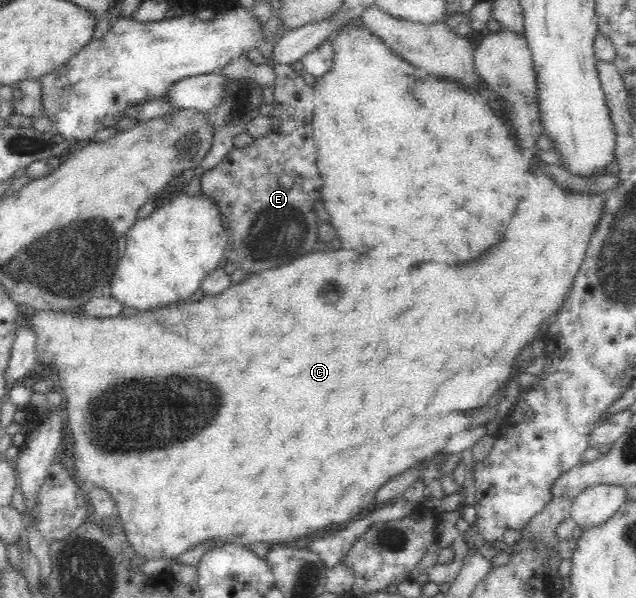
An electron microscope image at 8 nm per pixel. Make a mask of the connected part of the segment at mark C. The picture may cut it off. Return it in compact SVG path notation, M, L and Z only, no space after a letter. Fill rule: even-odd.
M501 29L496 34L489 33L473 50L472 58L483 90L497 104L496 110L509 127L515 145L520 148L520 154L528 160L528 170L524 172L524 178L530 178L522 186L520 204L516 206L506 236L500 238L478 258L464 264L444 266L422 262L412 268L406 268L404 276L404 268L396 260L376 262L366 254L346 248L312 250L292 260L292 264L282 264L272 270L260 270L256 274L249 273L250 276L242 282L231 284L220 294L204 295L204 298L197 302L191 299L183 300L138 310L131 316L99 317L79 309L34 309L28 316L24 313L19 316L21 325L35 336L35 361L58 374L56 383L59 383L66 394L67 420L70 422L76 446L73 458L76 479L84 486L94 485L108 489L108 493L116 502L124 531L140 555L146 555L148 560L175 560L184 552L208 540L215 540L217 544L224 541L240 543L248 547L256 542L270 545L287 543L312 532L342 526L356 517L356 514L372 507L375 494L382 484L414 468L420 461L444 448L449 438L444 438L440 426L436 424L436 418L440 414L482 408L490 402L492 396L501 392L500 385L508 382L514 374L514 356L518 356L526 344L537 339L544 321L558 312L564 302L564 296L569 293L574 277L584 262L592 234L602 218L608 191L590 194L582 190L576 192L572 188L564 188L562 184L552 180L547 164L538 157L538 140L545 135L546 129L539 109L538 75L534 57L523 32ZM392 270L400 272L400 280L390 280ZM404 278L410 282L410 286L400 284ZM430 296L436 296L436 300L440 302L430 302Z

